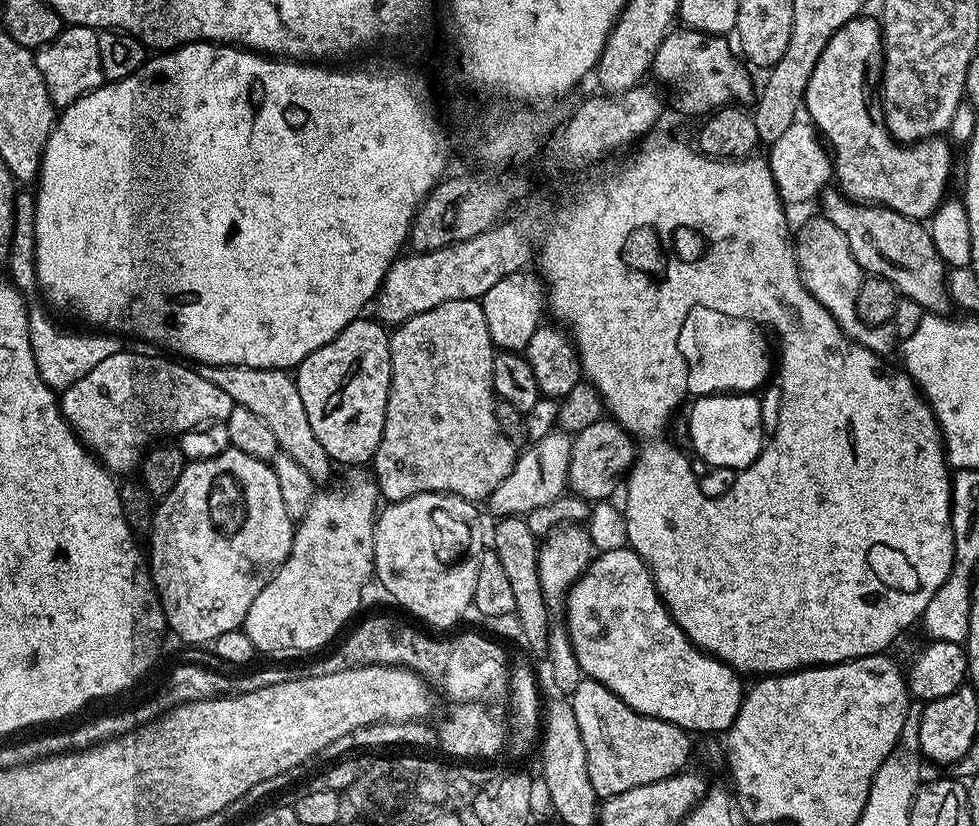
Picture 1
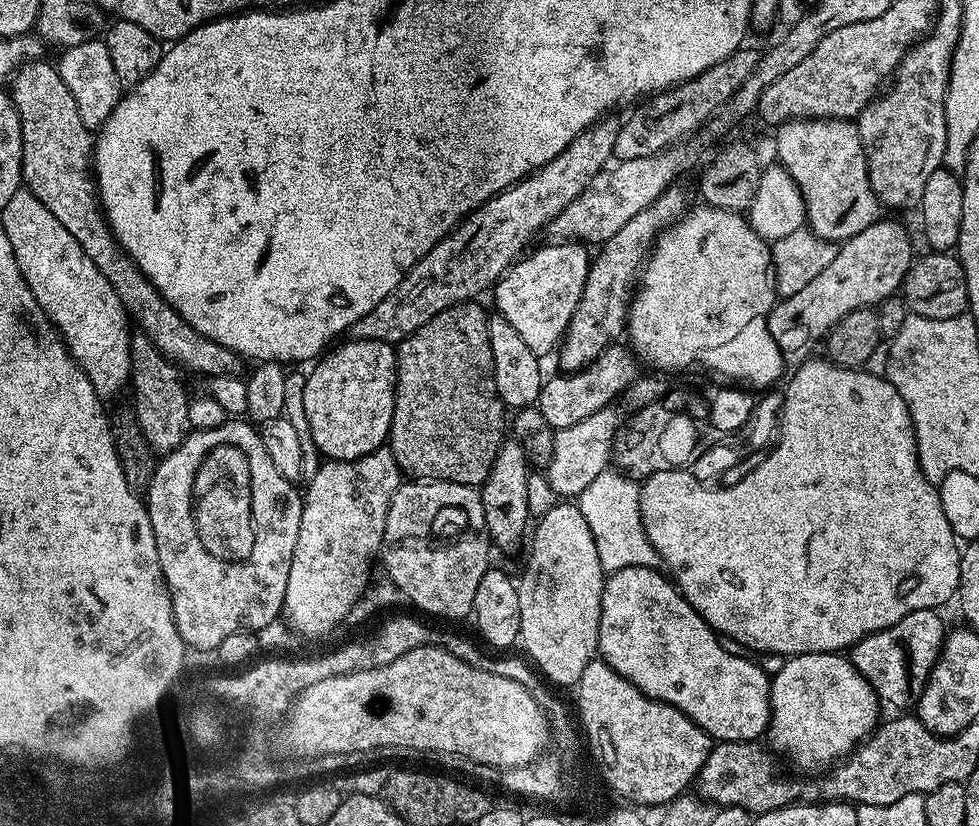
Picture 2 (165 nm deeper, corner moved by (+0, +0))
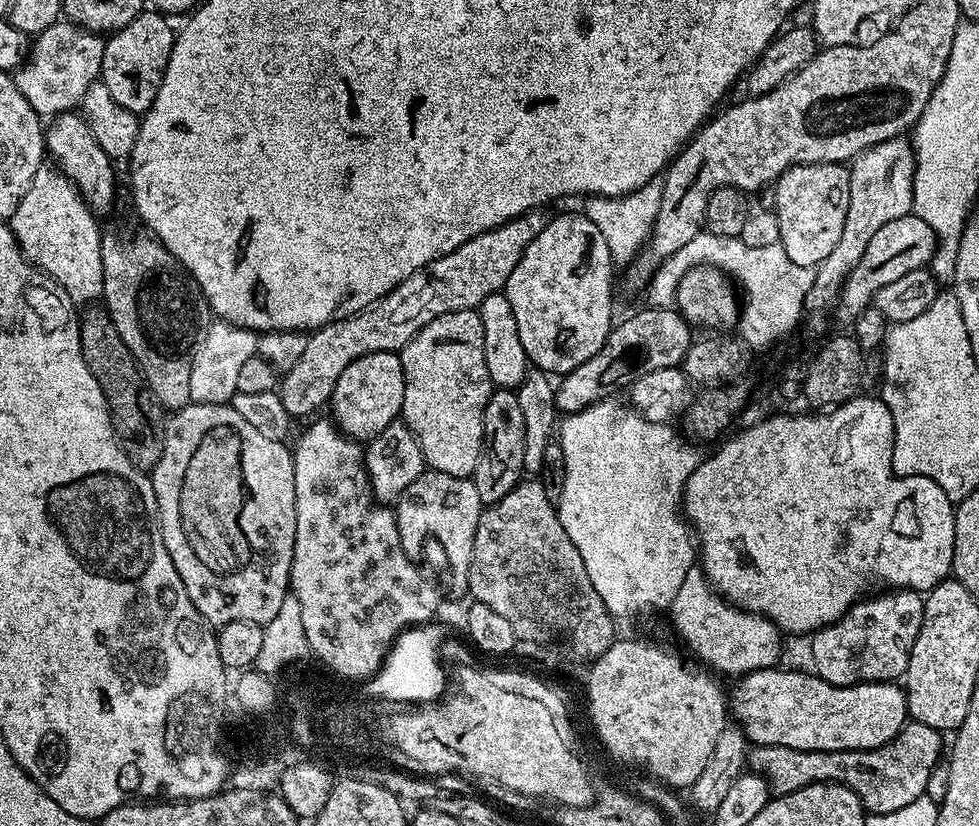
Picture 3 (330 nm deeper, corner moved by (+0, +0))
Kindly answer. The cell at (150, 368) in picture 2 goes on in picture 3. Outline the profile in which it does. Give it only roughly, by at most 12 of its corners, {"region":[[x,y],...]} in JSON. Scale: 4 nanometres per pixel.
{"region":[[147,231],[100,238],[103,307],[165,410],[213,322]]}

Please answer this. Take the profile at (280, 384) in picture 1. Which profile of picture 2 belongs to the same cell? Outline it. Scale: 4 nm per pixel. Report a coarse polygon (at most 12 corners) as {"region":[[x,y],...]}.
{"region":[[55,63],[10,81],[22,184],[86,250],[133,325],[200,378],[241,357],[198,334],[116,240],[93,133]]}

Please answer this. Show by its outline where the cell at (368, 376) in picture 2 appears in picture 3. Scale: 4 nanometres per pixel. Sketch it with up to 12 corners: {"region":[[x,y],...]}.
{"region":[[394,352],[346,366],[331,415],[357,442],[401,415],[404,371]]}

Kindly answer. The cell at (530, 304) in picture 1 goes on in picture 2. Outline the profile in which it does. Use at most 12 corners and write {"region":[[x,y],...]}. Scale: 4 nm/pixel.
{"region":[[535,248],[496,281],[495,311],[544,358],[557,351],[590,252]]}

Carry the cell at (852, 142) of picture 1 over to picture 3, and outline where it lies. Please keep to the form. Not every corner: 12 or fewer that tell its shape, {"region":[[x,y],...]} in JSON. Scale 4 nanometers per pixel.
{"region":[[795,164],[774,182],[779,244],[815,268],[846,226],[844,164]]}

